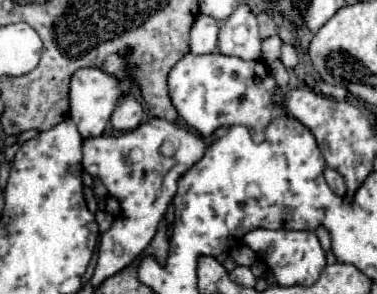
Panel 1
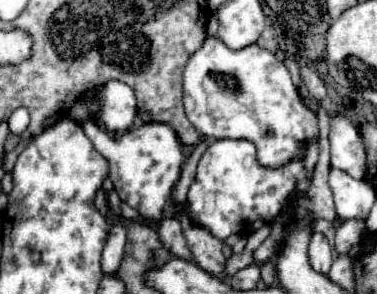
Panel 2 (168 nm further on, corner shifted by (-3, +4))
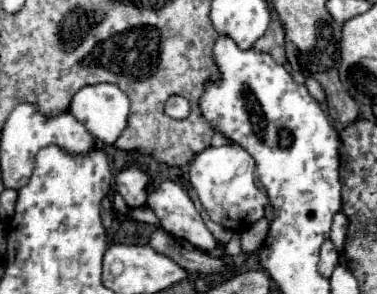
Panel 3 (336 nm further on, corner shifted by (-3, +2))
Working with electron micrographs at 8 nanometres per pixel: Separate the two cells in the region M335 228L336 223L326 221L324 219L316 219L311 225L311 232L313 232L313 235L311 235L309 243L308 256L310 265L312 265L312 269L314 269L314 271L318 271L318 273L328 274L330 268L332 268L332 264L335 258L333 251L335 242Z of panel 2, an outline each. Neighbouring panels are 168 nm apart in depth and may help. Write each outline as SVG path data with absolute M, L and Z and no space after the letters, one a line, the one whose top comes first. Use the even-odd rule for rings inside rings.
M316 219L311 225L311 232L323 233L324 236L328 238L331 246L334 247L335 228L336 228L336 223L333 223L331 221L326 221L324 219L319 219L319 220Z
M313 232L309 243L308 256L314 271L328 274L335 258L333 248L323 233Z

